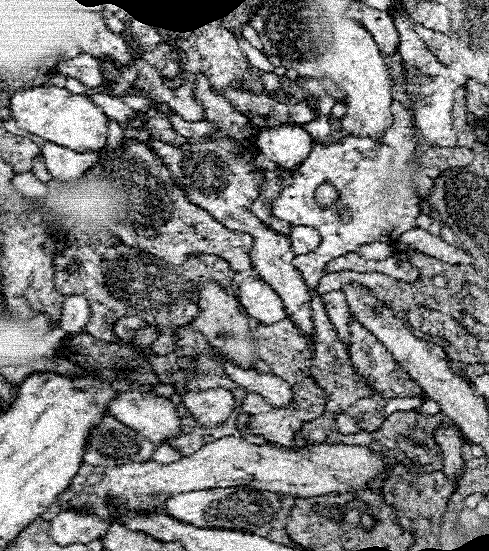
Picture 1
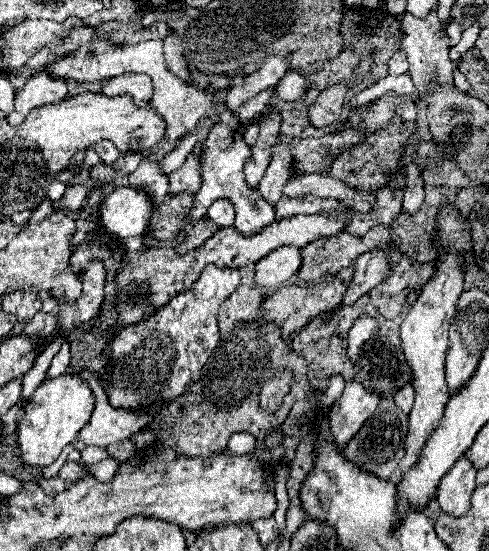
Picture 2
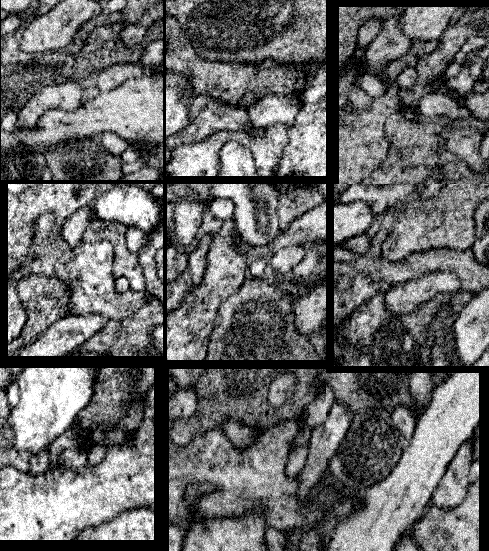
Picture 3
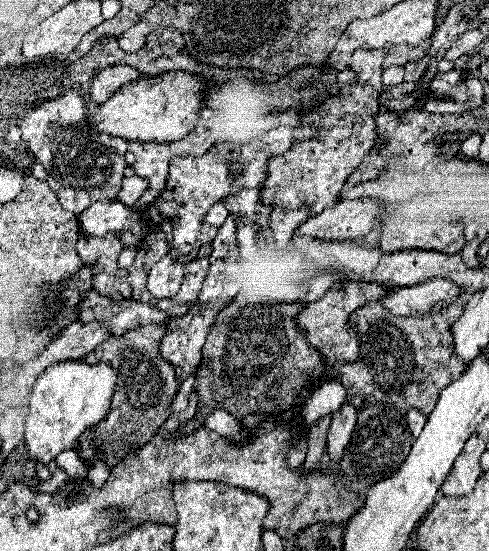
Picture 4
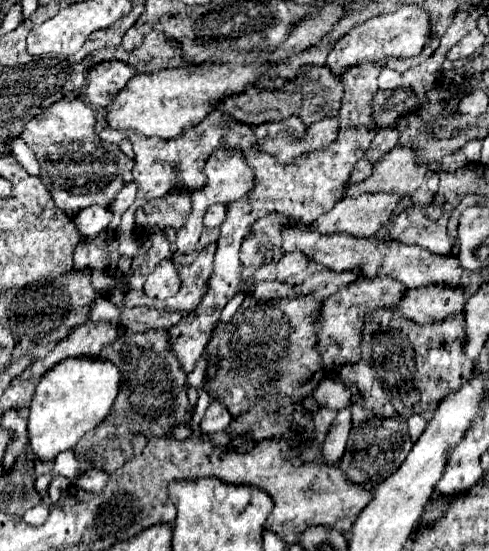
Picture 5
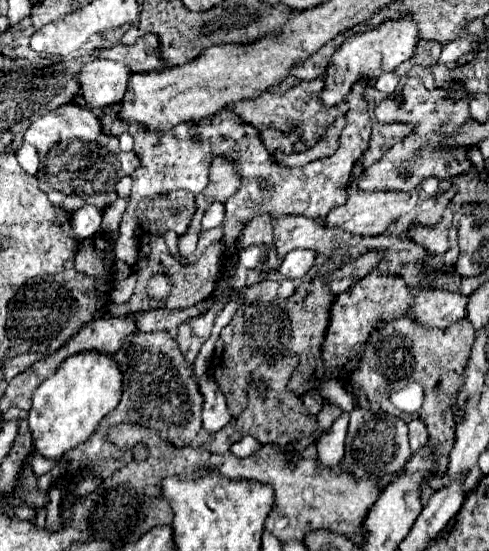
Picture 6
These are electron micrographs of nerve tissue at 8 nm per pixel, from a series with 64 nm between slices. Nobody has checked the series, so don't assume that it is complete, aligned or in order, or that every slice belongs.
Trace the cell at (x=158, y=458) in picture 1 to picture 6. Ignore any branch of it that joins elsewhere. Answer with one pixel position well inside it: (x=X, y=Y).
(x=418, y=436)

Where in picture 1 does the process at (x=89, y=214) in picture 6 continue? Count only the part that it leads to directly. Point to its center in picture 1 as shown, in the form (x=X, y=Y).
(x=287, y=145)

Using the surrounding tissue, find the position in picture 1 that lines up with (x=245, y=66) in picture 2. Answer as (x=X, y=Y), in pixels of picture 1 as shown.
(x=450, y=232)

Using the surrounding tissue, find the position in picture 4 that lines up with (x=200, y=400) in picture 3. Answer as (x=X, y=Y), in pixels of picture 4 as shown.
(x=194, y=399)

